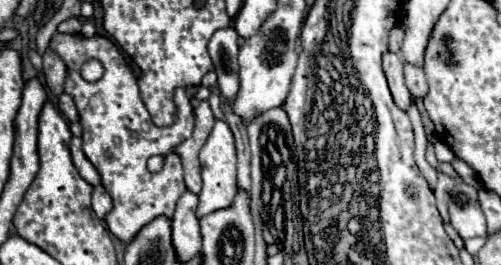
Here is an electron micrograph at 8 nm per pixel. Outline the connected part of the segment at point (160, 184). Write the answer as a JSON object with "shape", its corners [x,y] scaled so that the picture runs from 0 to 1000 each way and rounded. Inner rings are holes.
{"shape":[[[108,121],[100,151],[100,189],[112,196],[136,257],[128,347],[148,370],[156,408],[160,468],[168,483],[164,498],[168,581],[200,649],[204,702],[228,755],[224,800],[208,823],[216,845],[216,868],[232,883],[244,913],[263,913],[275,868],[299,830],[307,830],[311,815],[319,808],[343,815],[351,785],[351,755],[371,717],[367,672],[363,672],[363,619],[355,581],[343,558],[383,513],[387,423],[383,423],[379,377],[367,332],[351,332],[347,377],[355,400],[355,445],[343,475],[315,483],[307,475],[295,415],[287,408],[267,264],[259,257],[248,204],[224,151],[208,136],[168,143],[164,128]],[[184,219],[200,226],[200,242],[208,249],[208,287],[192,309],[172,309],[160,287],[160,257],[168,234]],[[212,574],[224,574],[224,589],[216,596]],[[307,581],[331,589],[327,634],[319,649],[299,649],[291,634],[295,596]]]}

